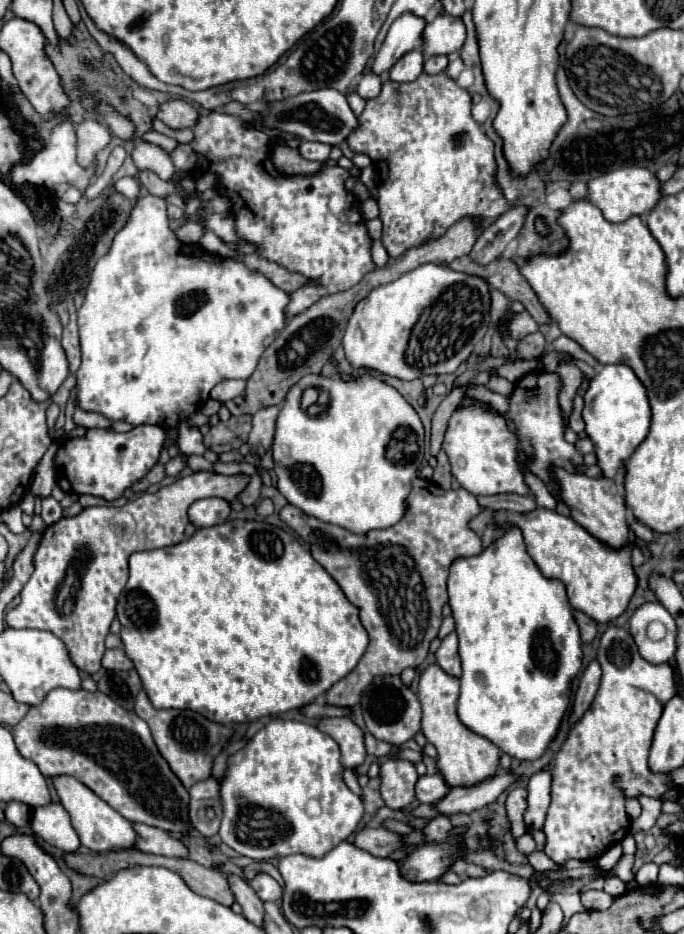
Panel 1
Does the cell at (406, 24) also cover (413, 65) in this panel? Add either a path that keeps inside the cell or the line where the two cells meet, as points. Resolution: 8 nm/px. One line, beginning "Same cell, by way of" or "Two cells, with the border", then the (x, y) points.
Two cells, with the border (387, 75), (391, 67), (403, 55), (406, 55), (409, 51), (420, 49)

